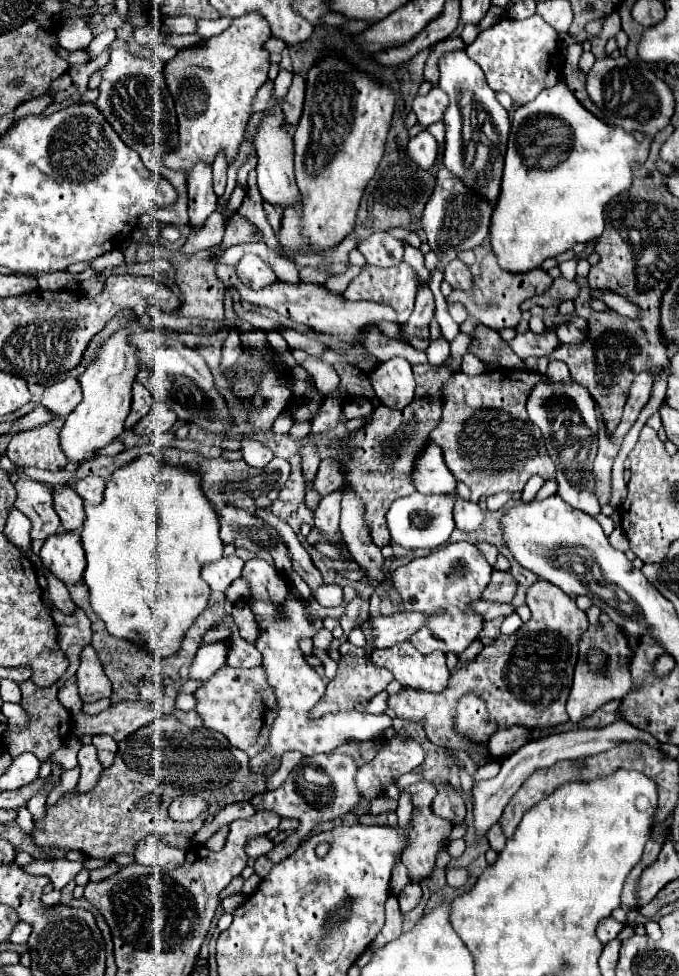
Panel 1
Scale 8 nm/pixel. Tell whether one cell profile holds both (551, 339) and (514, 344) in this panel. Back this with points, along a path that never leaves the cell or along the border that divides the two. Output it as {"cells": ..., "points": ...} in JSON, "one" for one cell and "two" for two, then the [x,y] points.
{"cells":"one","points":[[542,352]]}

